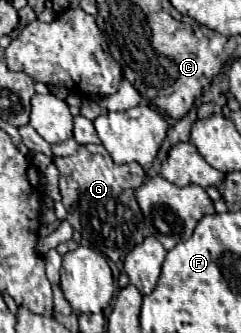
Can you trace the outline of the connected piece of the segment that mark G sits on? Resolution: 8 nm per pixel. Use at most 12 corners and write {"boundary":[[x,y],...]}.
{"boundary":[[102,145],[54,159],[68,223],[114,263],[144,239],[146,173]]}

